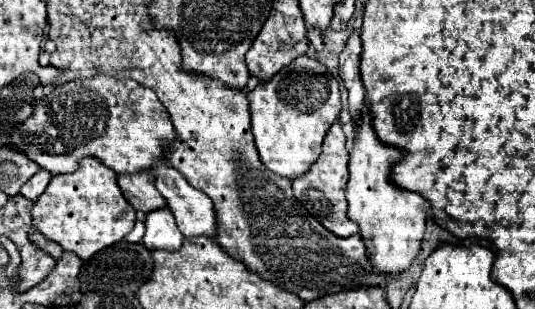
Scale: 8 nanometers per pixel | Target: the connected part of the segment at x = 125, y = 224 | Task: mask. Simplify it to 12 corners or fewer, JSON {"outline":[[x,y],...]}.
{"outline":[[93,157],[55,175],[31,215],[83,261],[121,241],[135,209]]}

